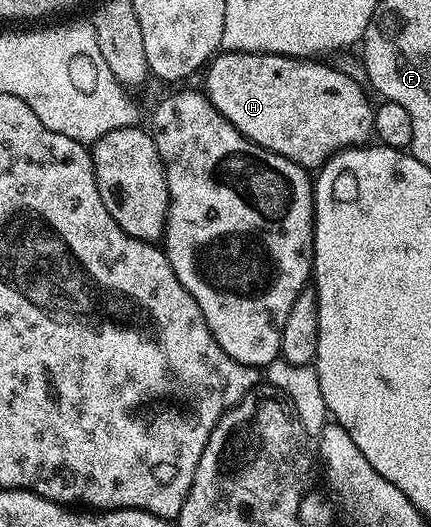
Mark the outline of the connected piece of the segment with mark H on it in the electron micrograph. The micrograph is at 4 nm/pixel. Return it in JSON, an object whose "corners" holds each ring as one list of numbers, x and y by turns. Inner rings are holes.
{"corners":[[221,52,208,63,204,74,204,93,235,129,310,172,341,150,368,143,374,137,374,103,369,103,351,75,324,66,321,60]]}

